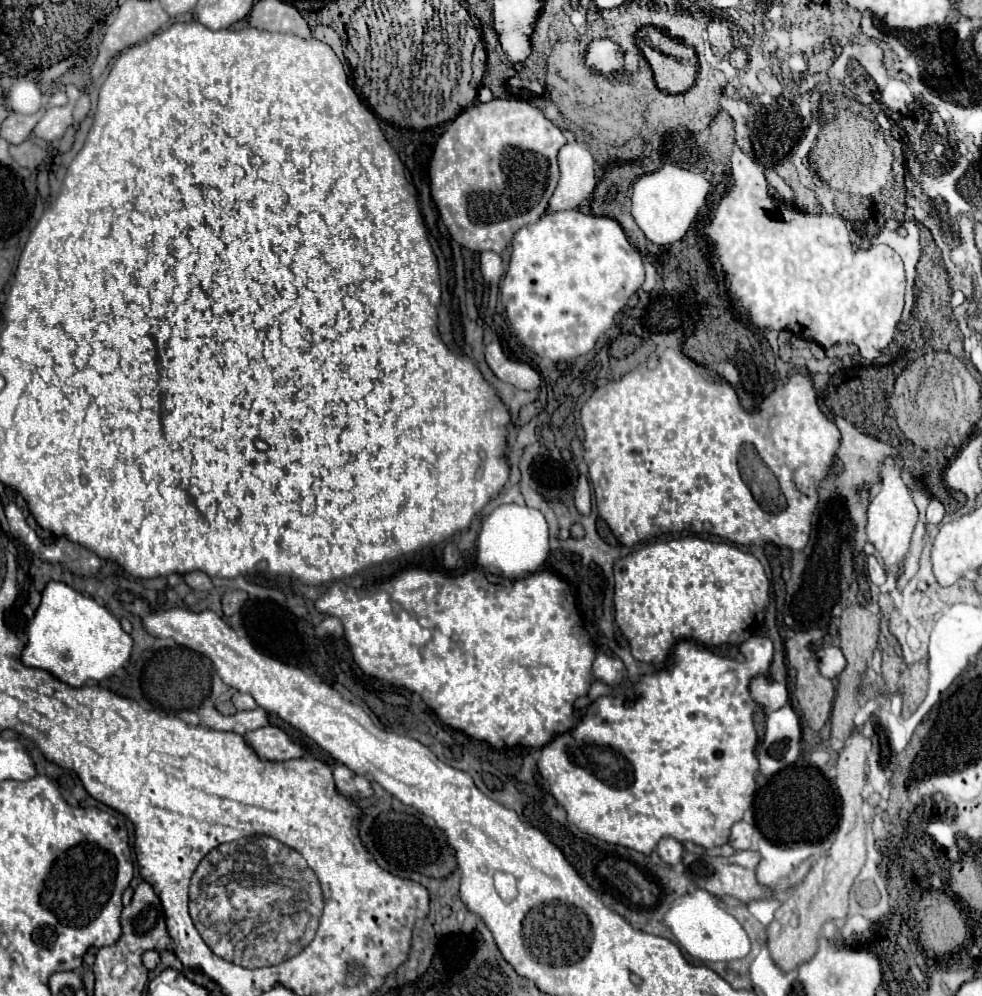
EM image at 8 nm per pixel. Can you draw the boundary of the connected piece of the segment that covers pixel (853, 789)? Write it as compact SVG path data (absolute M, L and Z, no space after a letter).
M856 732L842 748L836 762L836 788L842 798L842 818L838 826L836 840L830 850L818 858L804 878L800 886L796 886L790 896L776 910L774 920L768 926L768 948L774 962L782 970L794 970L798 964L810 960L818 948L820 928L826 920L844 918L848 912L848 892L852 888L854 878L860 874L866 862L866 818L862 814L864 798L862 790L866 784L866 768L868 754L872 750L872 742L862 732Z

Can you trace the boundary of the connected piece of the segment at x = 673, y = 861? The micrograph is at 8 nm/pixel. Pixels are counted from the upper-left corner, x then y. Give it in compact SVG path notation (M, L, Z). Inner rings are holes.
M662 838L656 846L656 852L660 854L660 858L670 864L670 866L676 866L682 862L682 856L684 856L684 848L678 840L674 838Z

